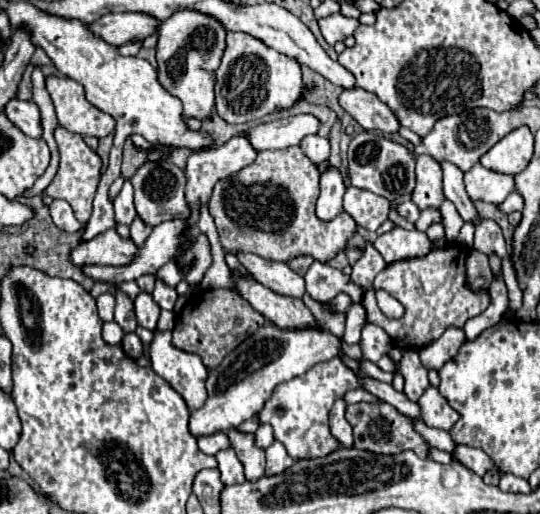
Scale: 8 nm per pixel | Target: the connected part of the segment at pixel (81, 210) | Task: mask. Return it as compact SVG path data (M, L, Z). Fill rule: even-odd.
M56 128L56 134L54 136L56 136L58 150L60 150L60 166L58 166L58 172L56 172L54 180L46 188L46 194L52 196L52 198L66 200L72 206L74 216L82 224L86 224L90 220L92 200L94 200L98 182L100 182L100 166L102 166L100 156L86 146L86 142L82 140L80 134L72 134L72 132L64 130L64 128Z

